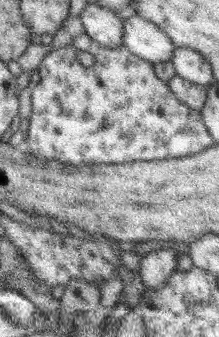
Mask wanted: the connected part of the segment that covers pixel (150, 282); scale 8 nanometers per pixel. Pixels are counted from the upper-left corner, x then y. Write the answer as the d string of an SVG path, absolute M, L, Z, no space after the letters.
M172 248L154 250L146 253L135 269L148 292L164 286L167 279L176 271L176 258L181 252Z

